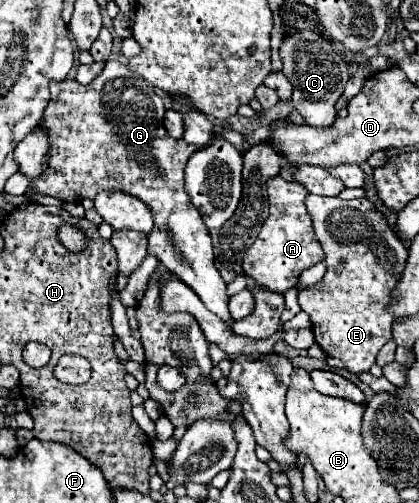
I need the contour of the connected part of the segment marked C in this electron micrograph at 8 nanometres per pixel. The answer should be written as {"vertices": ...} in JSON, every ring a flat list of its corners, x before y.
{"vertices":[[295,29,289,35,283,37,283,43,279,47,279,57,283,61,283,75,293,85,293,105,301,113,301,117,311,127,327,127,335,121,335,103,341,97,345,83,349,79,347,63,341,59,339,53,333,51,331,43,305,29]]}

